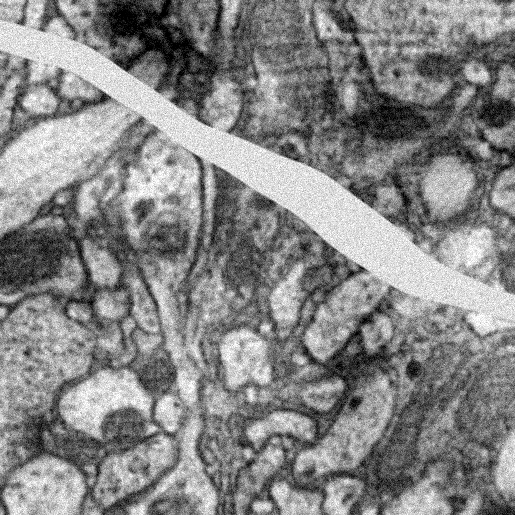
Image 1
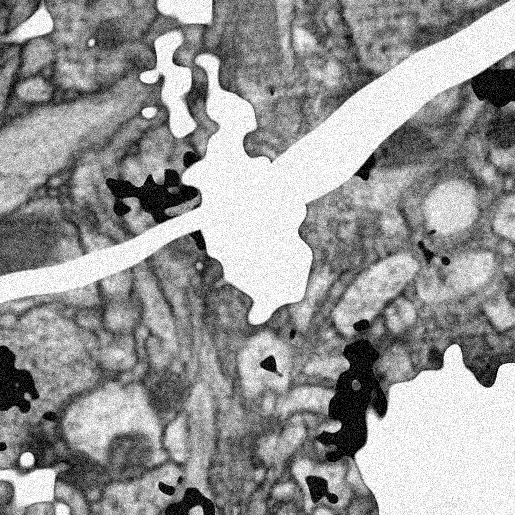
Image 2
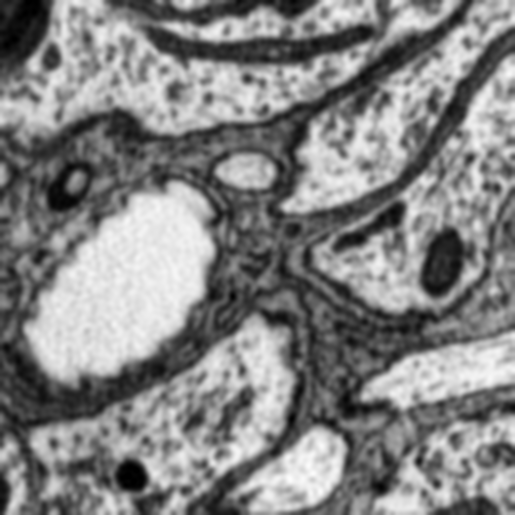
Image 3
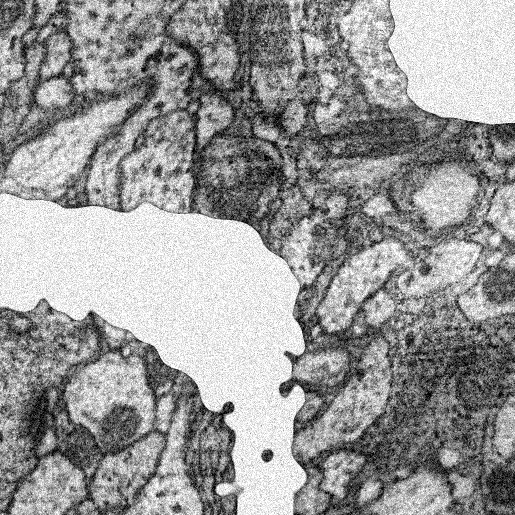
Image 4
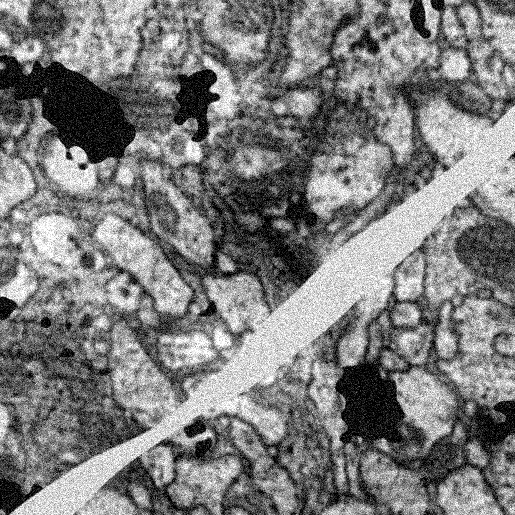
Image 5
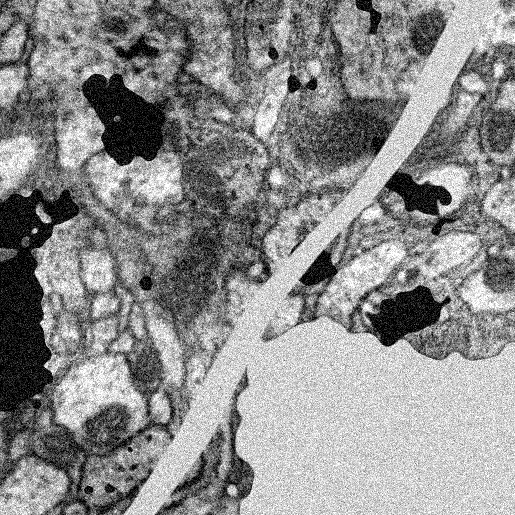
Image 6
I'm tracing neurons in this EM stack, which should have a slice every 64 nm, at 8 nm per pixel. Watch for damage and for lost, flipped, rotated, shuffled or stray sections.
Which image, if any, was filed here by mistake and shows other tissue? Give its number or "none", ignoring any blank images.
3

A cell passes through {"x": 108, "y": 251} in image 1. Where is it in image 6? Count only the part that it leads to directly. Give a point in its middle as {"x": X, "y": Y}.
{"x": 98, "y": 273}

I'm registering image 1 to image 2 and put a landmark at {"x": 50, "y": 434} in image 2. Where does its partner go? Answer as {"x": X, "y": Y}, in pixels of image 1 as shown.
{"x": 45, "y": 416}

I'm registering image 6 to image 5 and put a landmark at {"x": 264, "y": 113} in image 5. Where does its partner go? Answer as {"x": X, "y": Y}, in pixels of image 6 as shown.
{"x": 234, "y": 125}

